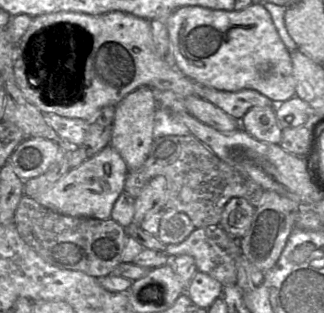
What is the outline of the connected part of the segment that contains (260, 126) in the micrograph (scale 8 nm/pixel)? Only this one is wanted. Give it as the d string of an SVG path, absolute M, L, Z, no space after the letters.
M253 107L248 110L240 123L242 129L260 141L277 145L281 142L282 128L273 107Z

